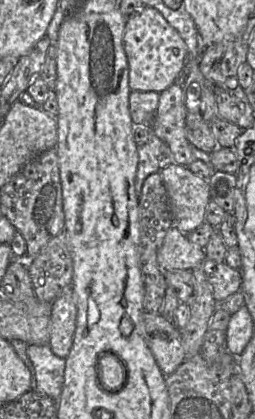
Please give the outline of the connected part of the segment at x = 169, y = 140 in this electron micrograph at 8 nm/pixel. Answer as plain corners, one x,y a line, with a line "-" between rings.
174,83
159,93
151,134
169,147
174,163
188,166
195,160
192,156
191,144
186,138
183,91
179,83

